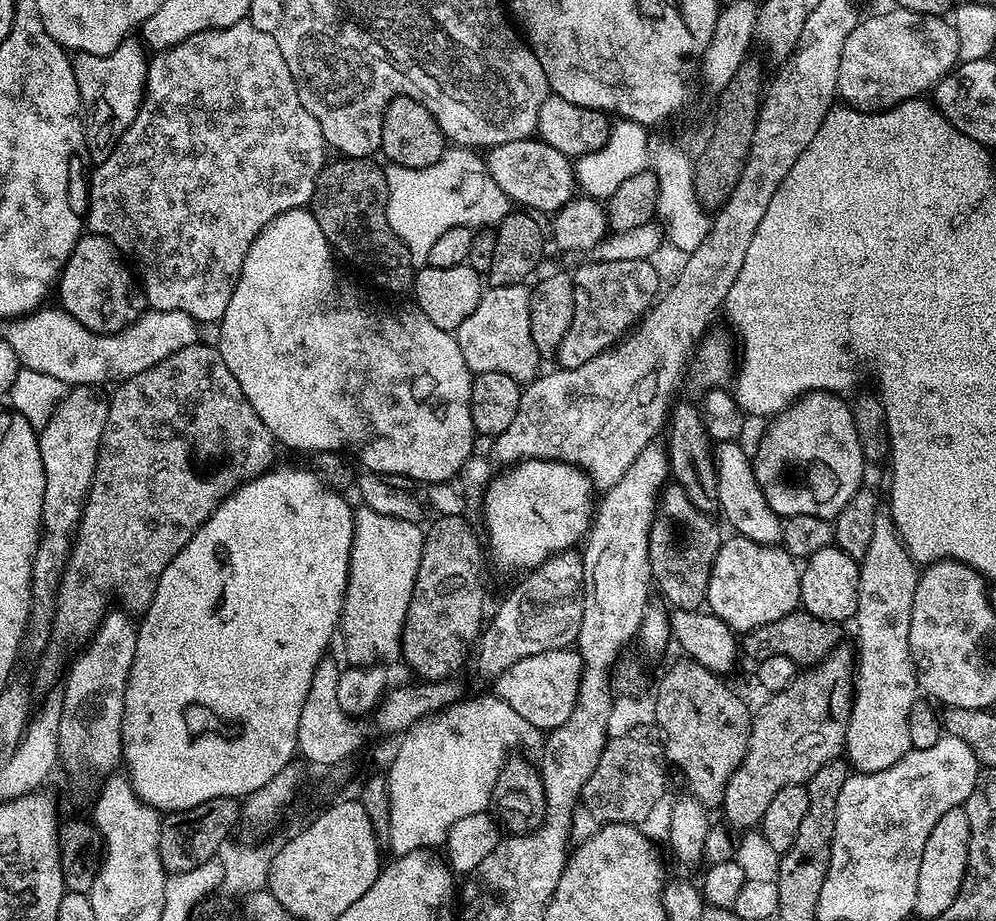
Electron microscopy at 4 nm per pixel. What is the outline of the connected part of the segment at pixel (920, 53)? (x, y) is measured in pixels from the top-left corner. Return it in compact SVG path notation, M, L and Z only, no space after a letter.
M893 7L891 11L880 12L877 16L865 15L854 26L854 30L850 30L846 46L842 46L842 62L838 62L836 90L845 105L859 108L862 112L882 112L885 108L893 108L896 104L931 93L937 82L947 76L960 59L958 34L945 17L914 14L898 7Z

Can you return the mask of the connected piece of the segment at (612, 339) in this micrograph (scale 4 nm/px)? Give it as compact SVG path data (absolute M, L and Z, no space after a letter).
M651 259L630 262L584 262L577 272L571 273L574 286L574 318L570 322L570 330L566 330L566 338L562 338L554 357L559 367L586 366L590 358L608 351L617 343L656 303L662 292L662 284L660 288L660 272L652 263Z

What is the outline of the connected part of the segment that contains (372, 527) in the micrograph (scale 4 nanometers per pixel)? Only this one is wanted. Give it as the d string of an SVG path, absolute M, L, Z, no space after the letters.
M363 506L355 509L354 515L354 538L352 539L352 549L350 550L350 562L348 563L348 585L346 586L346 594L344 595L344 605L340 611L339 635L344 635L344 652L348 655L347 663L352 666L363 666L365 664L374 664L377 662L388 662L393 655L394 657L400 650L400 635L404 629L406 622L406 610L410 606L410 598L414 590L414 582L418 578L418 562L422 558L422 546L424 545L425 529L420 524L411 524L405 520L398 518L386 518L386 514L374 514L374 510Z

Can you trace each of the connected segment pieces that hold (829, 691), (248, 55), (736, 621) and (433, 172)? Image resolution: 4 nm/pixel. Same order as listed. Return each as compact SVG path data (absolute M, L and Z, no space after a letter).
M841 646L833 650L821 664L805 667L794 678L794 682L786 686L786 690L771 693L767 697L768 701L760 709L755 709L744 761L740 763L724 791L722 813L733 824L733 829L755 829L766 814L766 806L770 806L774 794L778 794L782 786L807 785L808 780L814 778L814 774L818 774L822 766L826 766L826 762L841 759L850 722L855 674L856 657L853 649Z
M247 18L239 20L234 26L211 28L187 36L173 48L157 51L151 57L148 81L144 84L144 101L140 104L134 122L130 122L120 139L97 163L101 164L93 170L88 180L86 228L89 233L106 236L120 251L120 255L130 261L131 267L138 273L139 283L140 280L144 283L143 299L149 309L158 312L182 310L182 314L190 314L190 318L201 325L215 325L226 314L226 306L230 306L230 296L234 294L242 262L246 262L246 254L254 238L258 238L260 231L278 214L311 205L316 180L326 163L324 152L326 153L326 145L322 126L318 126L314 114L302 106L302 98L298 98L296 93L296 80L282 58L282 50L278 50L278 42L274 42L270 34L258 30L258 26L254 26Z
M737 535L731 539L721 543L710 574L706 604L712 615L726 622L733 632L743 634L758 626L766 626L766 622L778 622L778 618L786 618L786 614L797 611L801 607L800 568L794 557L775 544L759 544Z
M449 147L442 154L442 158L438 158L438 162L425 168L403 168L389 163L384 168L384 173L388 183L388 221L394 234L398 234L398 238L402 238L412 263L416 266L427 265L430 249L433 248L434 242L438 242L438 238L442 238L442 234L446 234L446 230L460 225L465 225L473 230L483 229L480 228L483 224L495 226L505 220L510 211L510 199L499 189L494 178L488 173L481 153L470 148Z

